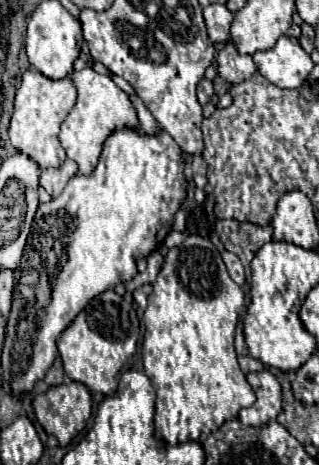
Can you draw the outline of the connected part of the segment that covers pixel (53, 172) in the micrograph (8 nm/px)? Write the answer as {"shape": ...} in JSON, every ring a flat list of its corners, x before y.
{"shape":[[66,159,64,165,60,169,46,169,42,171,40,175,40,185,52,195,52,197,58,197,62,193,62,189,66,187,68,179,72,175,78,173,78,165,72,161,72,159]]}

